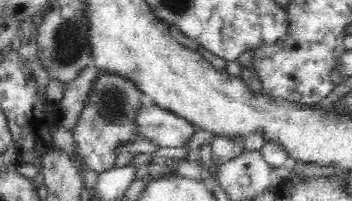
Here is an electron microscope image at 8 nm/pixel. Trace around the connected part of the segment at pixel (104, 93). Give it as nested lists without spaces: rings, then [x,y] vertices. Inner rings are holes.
[[[102,68],[95,73],[82,111],[79,112],[74,128],[71,129],[73,139],[76,139],[76,145],[78,145],[77,153],[80,153],[87,169],[95,171],[99,175],[112,169],[117,158],[114,156],[114,149],[120,143],[136,137],[138,115],[144,109],[145,104],[149,104],[147,98],[132,79],[126,79],[125,76],[102,70]]]

